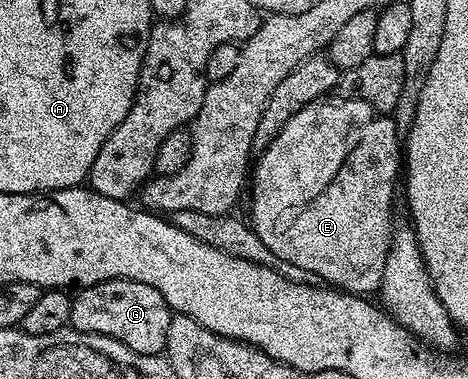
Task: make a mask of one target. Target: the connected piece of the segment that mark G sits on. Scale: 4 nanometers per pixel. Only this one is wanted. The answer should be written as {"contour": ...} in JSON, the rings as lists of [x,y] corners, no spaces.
{"contour":[[[111,279],[75,292],[70,323],[78,331],[114,337],[136,355],[160,355],[173,314],[158,289],[129,279]]]}

